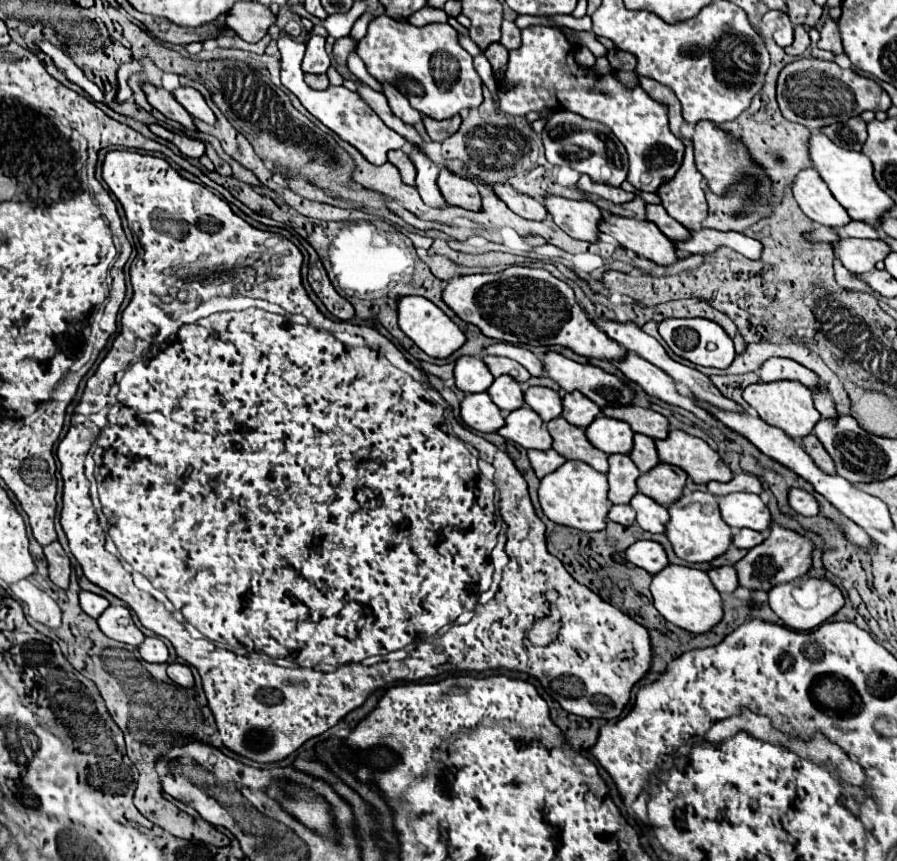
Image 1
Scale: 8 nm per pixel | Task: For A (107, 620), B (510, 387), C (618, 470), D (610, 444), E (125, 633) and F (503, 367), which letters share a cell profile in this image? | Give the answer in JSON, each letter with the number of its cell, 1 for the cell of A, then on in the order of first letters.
{"A":1,"B":2,"C":3,"D":4,"E":1,"F":5}

